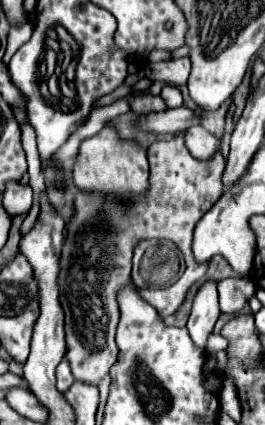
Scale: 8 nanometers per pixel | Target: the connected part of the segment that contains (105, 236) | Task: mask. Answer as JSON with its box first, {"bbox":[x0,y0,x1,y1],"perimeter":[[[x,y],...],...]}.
{"bbox":[58,132,226,384],"perimeter":[[[178,132],[172,140],[154,142],[148,148],[148,162],[150,190],[130,206],[116,204],[116,200],[96,194],[76,194],[76,214],[68,226],[58,284],[60,302],[66,314],[66,358],[74,378],[80,382],[98,384],[118,358],[118,346],[114,342],[116,324],[120,318],[116,290],[130,282],[132,244],[136,244],[140,238],[170,238],[184,254],[186,272],[176,284],[160,290],[140,290],[140,296],[148,300],[148,304],[152,304],[164,318],[182,306],[192,284],[196,284],[210,266],[210,262],[200,264],[192,256],[192,232],[198,220],[224,192],[222,174],[226,162],[222,154],[218,152],[212,160],[200,162],[188,152],[184,144],[184,132]]]}

